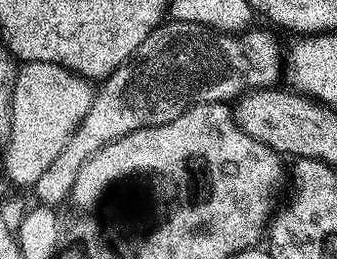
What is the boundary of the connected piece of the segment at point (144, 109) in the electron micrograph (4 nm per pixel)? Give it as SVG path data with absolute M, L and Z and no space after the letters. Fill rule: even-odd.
M164 21L136 49L131 59L121 63L112 74L101 80L100 86L94 92L94 100L84 113L80 125L68 137L64 149L48 169L44 169L40 181L36 181L32 188L33 194L38 194L37 202L47 208L58 209L62 202L71 198L76 185L76 173L80 173L80 165L92 153L104 149L112 141L124 137L128 133L136 133L136 129L164 125L168 121L176 121L180 113L192 109L201 103L226 103L230 99L239 97L259 89L270 89L274 83L284 75L284 47L278 44L278 39L270 31L243 30L241 33L229 31L214 31L204 25L195 23L180 23L177 21Z

